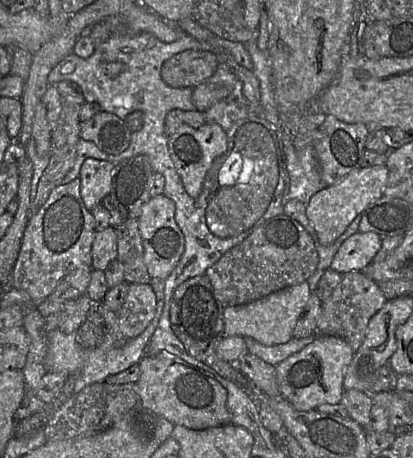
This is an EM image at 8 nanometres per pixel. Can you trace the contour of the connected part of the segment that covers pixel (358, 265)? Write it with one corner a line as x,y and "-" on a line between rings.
356,232
340,246
330,265
334,271
346,274
362,271
382,246
382,238
375,232

